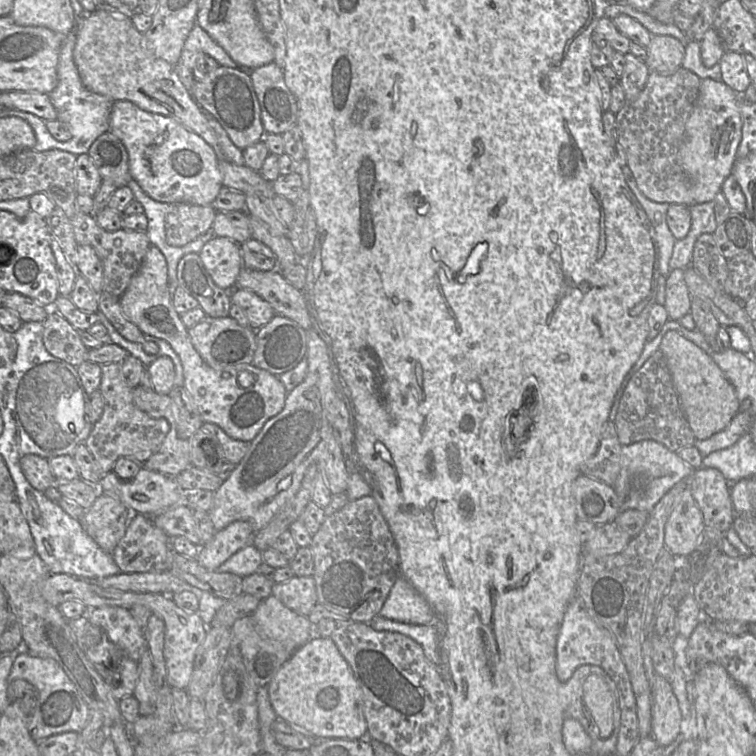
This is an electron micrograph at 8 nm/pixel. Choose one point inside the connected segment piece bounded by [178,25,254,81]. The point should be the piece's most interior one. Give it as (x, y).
(200, 44)

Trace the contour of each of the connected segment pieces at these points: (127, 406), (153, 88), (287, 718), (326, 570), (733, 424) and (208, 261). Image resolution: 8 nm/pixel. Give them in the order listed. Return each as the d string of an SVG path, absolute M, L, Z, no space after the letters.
M119 362L102 365L98 391L100 391L104 400L103 413L93 424L92 430L84 443L99 468L104 474L112 472L116 461L121 457L144 463L159 450L170 430L169 422L165 418L151 417L134 404L133 389L124 381Z
M96 10L80 17L77 23L74 61L87 89L114 101L131 101L145 111L175 119L213 148L219 166L226 160L210 127L210 115L192 98L175 72L174 65L156 57L148 49L144 33L136 29L130 17Z
M312 638L298 648L267 685L271 705L278 719L329 739L367 739L362 693L353 672L330 638Z
M371 495L349 500L343 508L327 516L319 530L312 535L309 547L314 559L312 577L319 604L347 615L353 621L363 623L369 623L379 616L392 586L400 575L399 554L389 526Z
M737 412L723 430L704 440L696 439L693 446L699 450L703 457L712 452L726 449L748 432L751 422L752 416L748 412Z
M214 236L203 245L198 255L217 286L236 288L242 268L240 244L227 237Z

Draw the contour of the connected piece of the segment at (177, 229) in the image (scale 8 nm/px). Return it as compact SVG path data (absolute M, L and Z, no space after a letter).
M172 204L172 211L165 216L165 234L168 244L183 246L212 229L218 212L212 205Z

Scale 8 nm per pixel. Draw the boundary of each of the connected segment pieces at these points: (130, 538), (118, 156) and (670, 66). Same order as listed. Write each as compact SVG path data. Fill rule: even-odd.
M136 513L111 555L122 573L144 573L170 572L174 554L171 538L158 528L149 516Z
M110 130L97 137L87 153L104 181L116 187L127 186L133 178L124 144Z
M653 35L646 49L647 57L644 62L651 72L671 75L681 68L685 45L678 39L665 35Z

